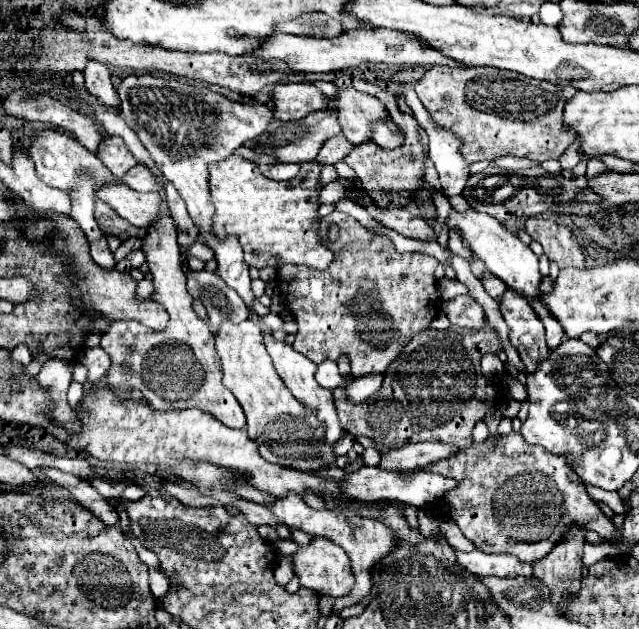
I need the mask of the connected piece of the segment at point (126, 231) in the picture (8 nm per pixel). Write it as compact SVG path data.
M102 201L96 203L96 221L98 221L98 227L104 233L112 233L112 235L120 237L122 241L128 239L128 237L132 237L132 235L138 235L138 237L144 237L146 235L144 229L138 229L138 227L130 225L114 209L110 209L110 205L106 205Z

